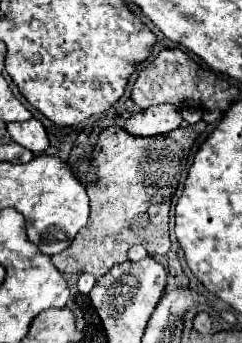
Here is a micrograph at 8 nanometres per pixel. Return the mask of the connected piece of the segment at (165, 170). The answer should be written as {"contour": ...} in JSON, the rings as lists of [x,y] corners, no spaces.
{"contour":[[[199,122],[195,126],[181,126],[169,134],[153,136],[153,138],[135,138],[123,128],[111,126],[105,128],[99,134],[99,144],[93,148],[91,154],[91,172],[97,176],[97,180],[87,188],[87,196],[91,200],[91,216],[89,222],[81,228],[81,232],[75,236],[69,248],[65,248],[61,254],[51,256],[51,262],[59,268],[59,272],[65,274],[83,274],[89,272],[93,276],[101,276],[105,270],[111,270],[115,264],[121,264],[127,260],[127,250],[135,244],[145,246],[145,250],[151,256],[165,256],[169,252],[169,206],[171,198],[179,186],[179,180],[187,170],[191,168],[193,154],[197,150],[197,138],[199,134],[205,134],[205,140],[209,136],[211,128],[207,122]]]}

